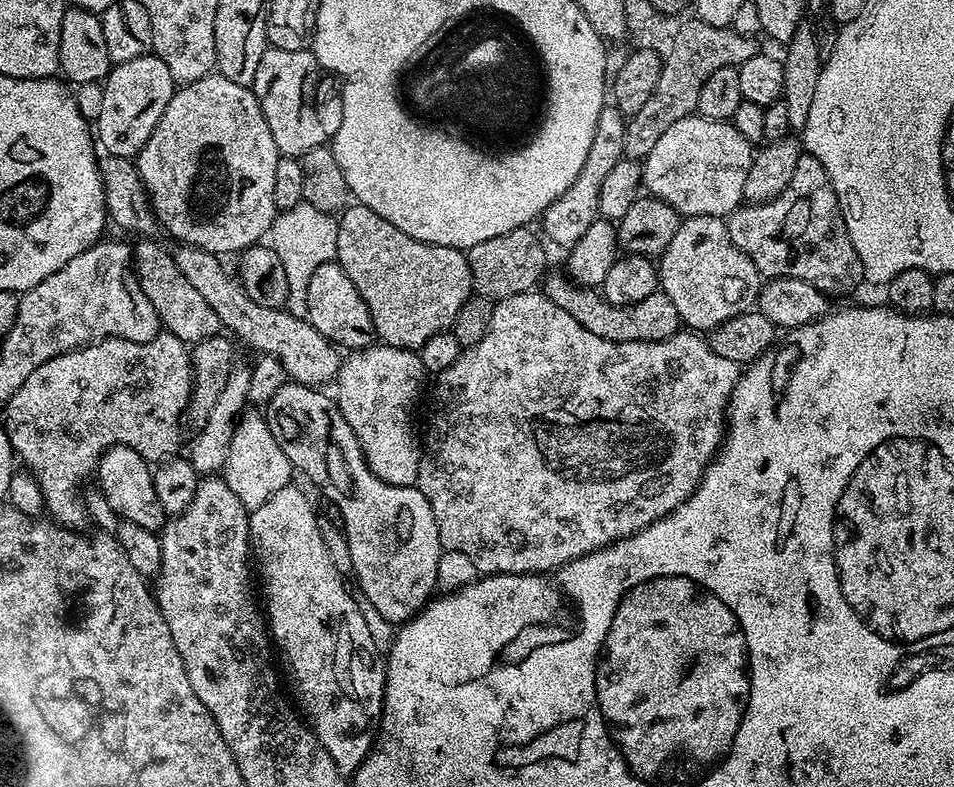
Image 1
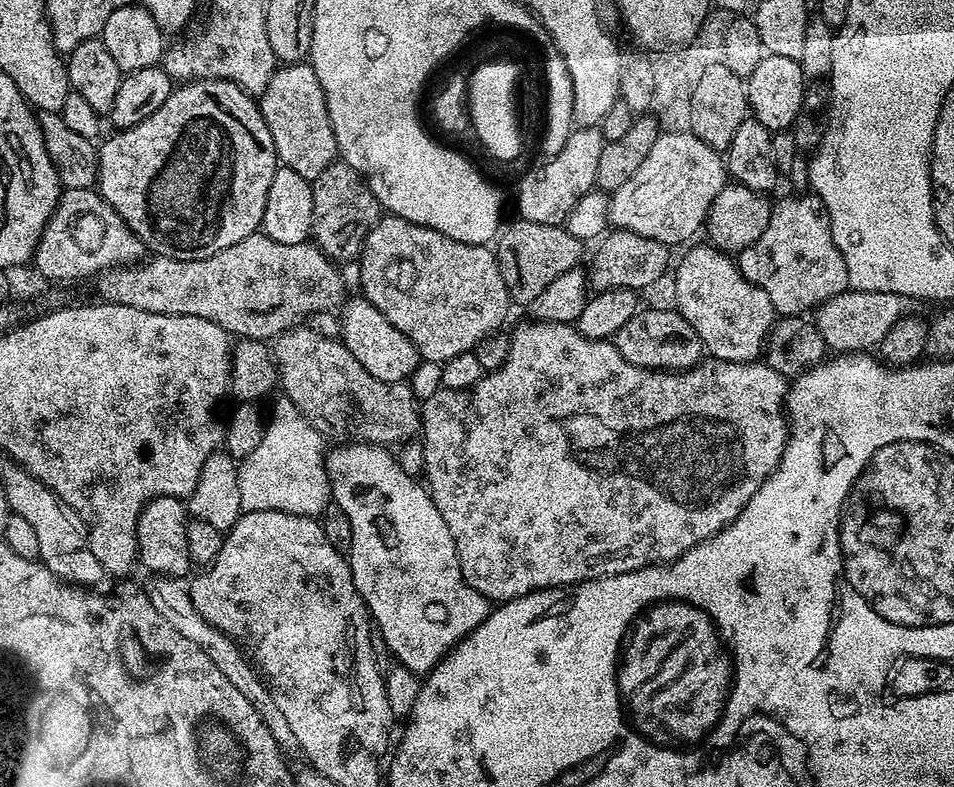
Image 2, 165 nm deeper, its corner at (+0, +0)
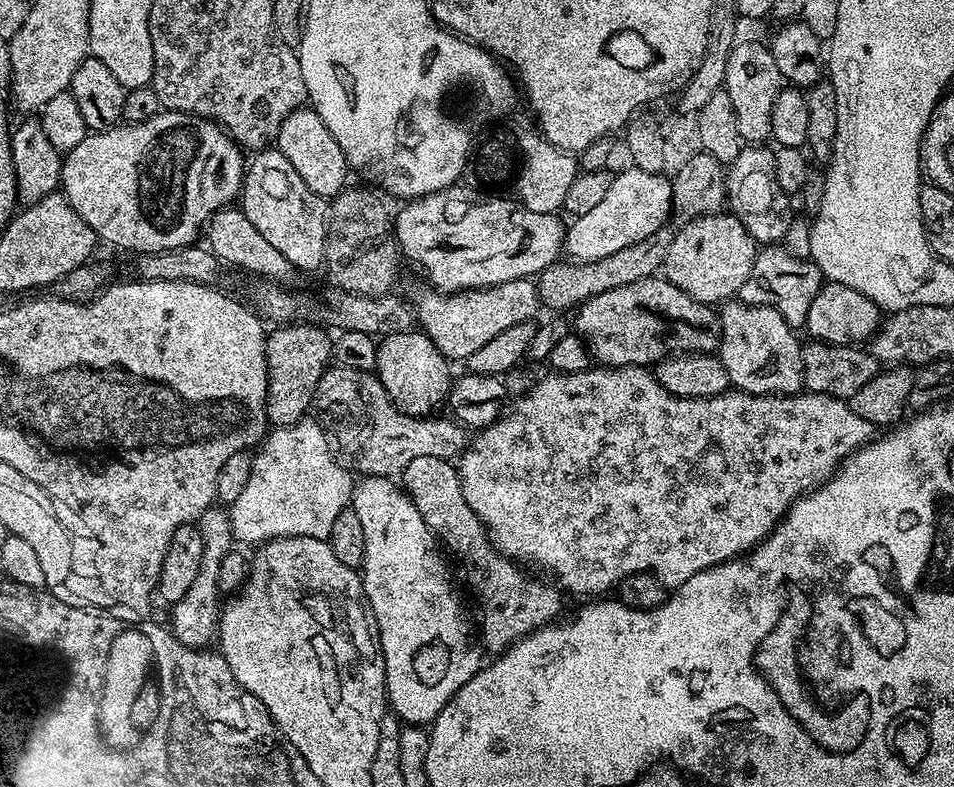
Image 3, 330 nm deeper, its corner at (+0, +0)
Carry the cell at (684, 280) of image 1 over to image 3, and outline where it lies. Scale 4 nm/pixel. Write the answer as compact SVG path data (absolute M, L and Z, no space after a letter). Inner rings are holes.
M728 302L719 309L720 344L718 355L726 366L729 385L755 396L794 396L804 388L804 349L802 340L776 308L762 302Z

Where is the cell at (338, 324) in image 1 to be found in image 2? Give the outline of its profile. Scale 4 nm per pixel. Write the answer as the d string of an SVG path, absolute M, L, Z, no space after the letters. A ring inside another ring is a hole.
M356 294L353 300L352 297L345 299L338 315L339 339L346 346L346 350L350 350L350 354L354 354L354 358L358 358L358 362L362 362L362 366L366 366L370 374L374 374L374 378L387 384L402 384L422 363L414 342L410 342L410 338L406 338L402 330L390 326L390 322L386 322L386 314L382 314L382 310L375 308L363 295Z

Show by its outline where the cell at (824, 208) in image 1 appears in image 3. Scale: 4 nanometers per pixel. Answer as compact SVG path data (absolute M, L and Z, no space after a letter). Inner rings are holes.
M764 246L757 251L754 270L750 270L750 278L746 278L738 296L744 302L762 302L778 309L793 330L800 330L808 323L810 304L821 286L820 268L811 259L792 257L784 246Z

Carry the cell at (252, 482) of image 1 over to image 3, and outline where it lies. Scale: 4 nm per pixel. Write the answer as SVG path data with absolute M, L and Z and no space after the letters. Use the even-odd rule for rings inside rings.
M305 418L298 424L273 427L252 456L250 479L246 482L241 497L227 509L228 517L232 520L233 541L240 543L241 540L244 544L259 546L269 540L287 536L328 540L332 534L334 518L338 518L338 514L349 507L353 487L353 473L340 463L328 435L315 419Z

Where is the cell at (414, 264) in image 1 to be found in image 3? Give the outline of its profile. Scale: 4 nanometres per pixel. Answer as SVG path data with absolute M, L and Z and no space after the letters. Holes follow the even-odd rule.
M532 278L502 282L489 288L474 288L470 292L449 294L427 291L418 293L414 299L416 324L419 331L425 332L442 355L452 362L467 362L470 354L475 354L481 346L486 346L486 342L498 338L502 330L529 323L532 315L542 308L540 291L536 289L536 280Z

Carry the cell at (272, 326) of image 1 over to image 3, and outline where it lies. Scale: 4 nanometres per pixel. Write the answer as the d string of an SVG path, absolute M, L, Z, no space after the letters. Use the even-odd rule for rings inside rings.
M343 366L329 367L321 378L314 401L314 419L334 445L340 463L349 472L361 477L399 477L414 458L442 458L452 462L464 453L470 443L469 433L455 419L436 420L406 414L392 401L390 394L386 394L379 376Z

